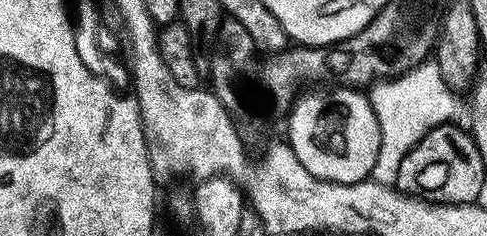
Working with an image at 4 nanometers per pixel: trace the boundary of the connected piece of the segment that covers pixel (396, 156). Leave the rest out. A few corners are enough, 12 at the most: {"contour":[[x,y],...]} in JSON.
{"contour":[[426,60],[369,87],[380,124],[373,181],[394,186],[429,130],[470,107]]}

